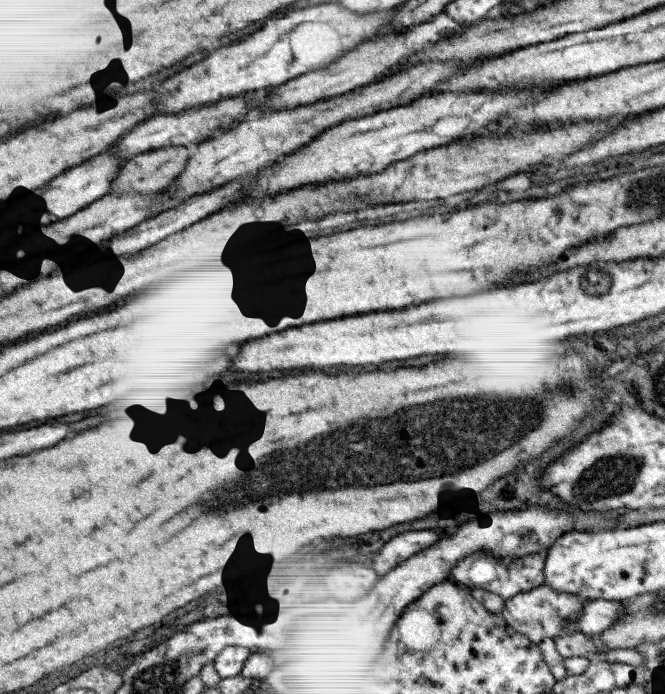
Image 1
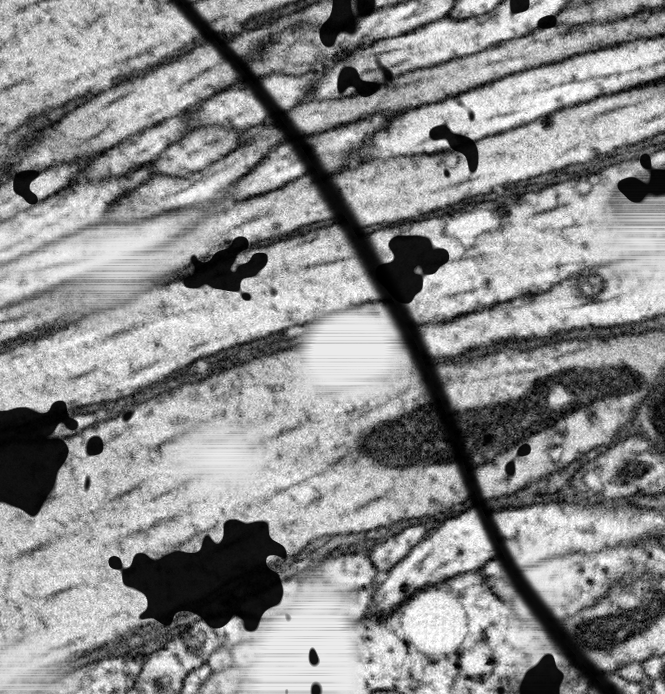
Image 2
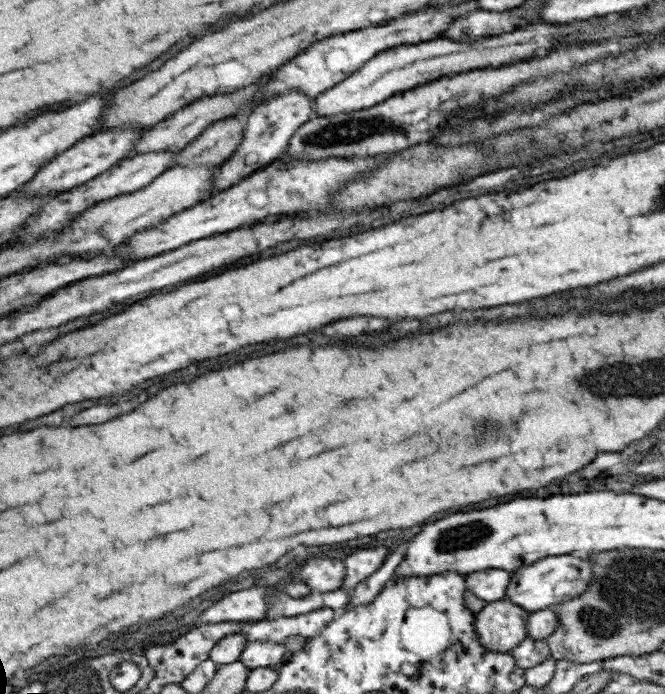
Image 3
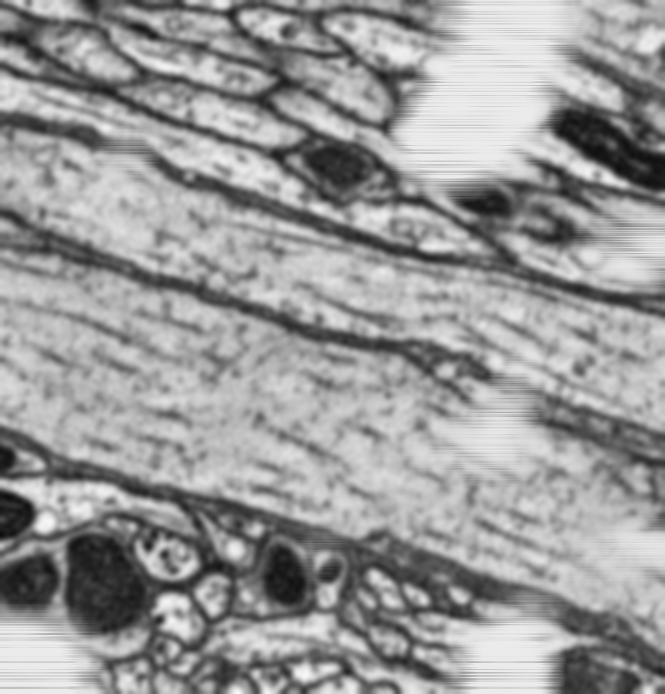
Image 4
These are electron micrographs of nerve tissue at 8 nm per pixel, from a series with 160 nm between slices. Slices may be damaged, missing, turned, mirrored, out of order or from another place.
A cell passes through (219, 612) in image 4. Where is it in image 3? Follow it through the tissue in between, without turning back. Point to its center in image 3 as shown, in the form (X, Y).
(490, 586)

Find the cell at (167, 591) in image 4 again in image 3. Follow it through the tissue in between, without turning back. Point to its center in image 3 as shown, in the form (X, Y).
(551, 580)

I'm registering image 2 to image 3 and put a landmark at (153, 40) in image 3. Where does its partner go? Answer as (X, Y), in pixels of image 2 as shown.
(171, 29)

